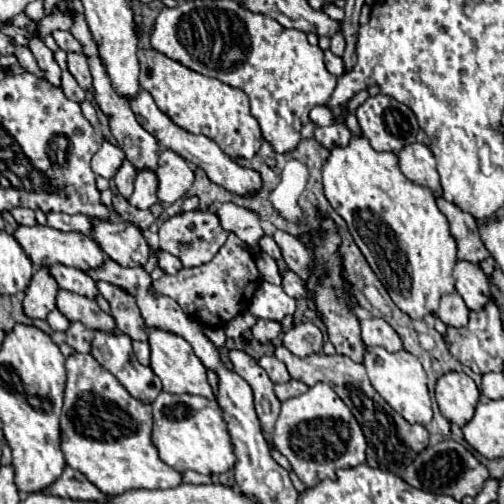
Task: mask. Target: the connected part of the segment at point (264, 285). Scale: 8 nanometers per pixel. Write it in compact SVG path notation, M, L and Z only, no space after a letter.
M261 281L249 303L249 313L257 319L283 321L283 317L295 313L295 299L289 297L279 285Z

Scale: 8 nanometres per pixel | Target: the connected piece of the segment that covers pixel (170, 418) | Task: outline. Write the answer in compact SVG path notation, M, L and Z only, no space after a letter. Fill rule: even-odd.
M161 391L153 407L153 445L163 463L175 471L197 471L203 475L221 475L235 463L235 453L227 433L225 419L217 401L197 395L171 395Z

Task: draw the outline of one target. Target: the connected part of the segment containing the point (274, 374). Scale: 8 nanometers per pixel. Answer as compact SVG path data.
M275 355L261 357L259 359L259 365L269 373L269 377L271 377L273 383L287 383L291 379L291 375L287 373L287 367Z

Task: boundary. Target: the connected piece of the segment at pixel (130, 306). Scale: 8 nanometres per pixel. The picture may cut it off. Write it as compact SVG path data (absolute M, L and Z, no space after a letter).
M97 281L97 289L99 293L109 301L111 305L111 315L117 321L117 329L125 335L129 335L131 339L137 341L147 341L149 335L145 335L145 321L141 317L141 311L133 299L131 293L127 293L125 289L107 283L107 281Z

